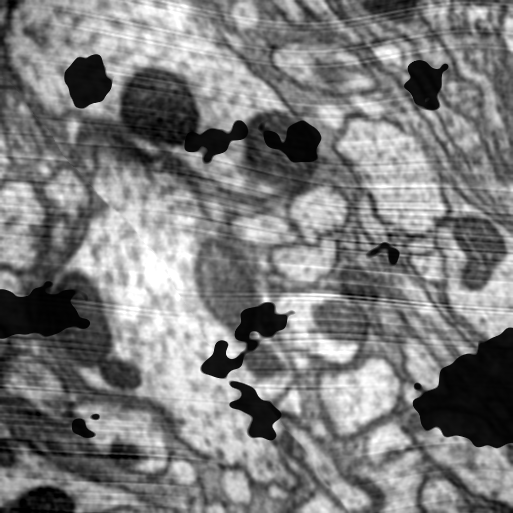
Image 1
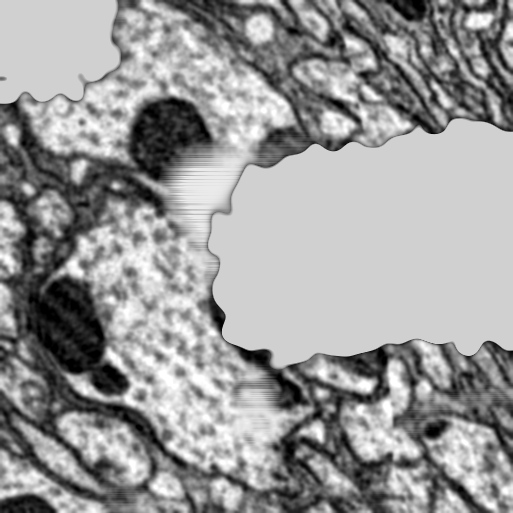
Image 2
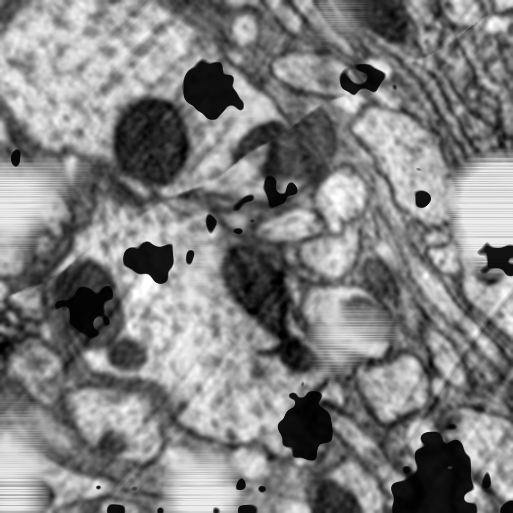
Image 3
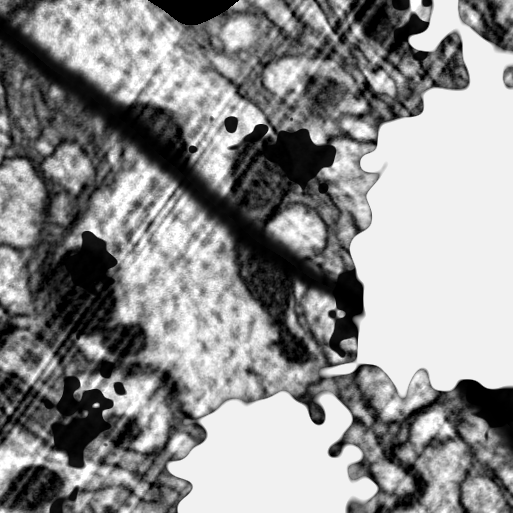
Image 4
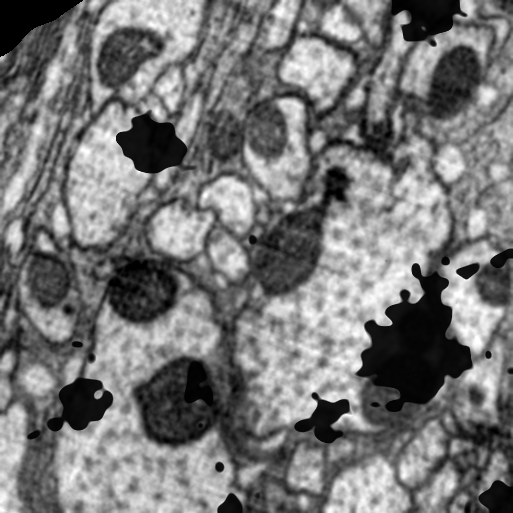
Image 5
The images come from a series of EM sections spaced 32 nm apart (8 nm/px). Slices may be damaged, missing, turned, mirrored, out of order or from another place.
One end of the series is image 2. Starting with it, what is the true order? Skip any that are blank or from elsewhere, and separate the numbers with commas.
2, 3, 1, 4, 5

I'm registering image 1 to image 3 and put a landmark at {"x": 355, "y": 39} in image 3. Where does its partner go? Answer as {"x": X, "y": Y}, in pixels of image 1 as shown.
{"x": 363, "y": 27}

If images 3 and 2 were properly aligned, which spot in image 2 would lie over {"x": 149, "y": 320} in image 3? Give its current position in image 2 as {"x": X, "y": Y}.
{"x": 130, "y": 344}

